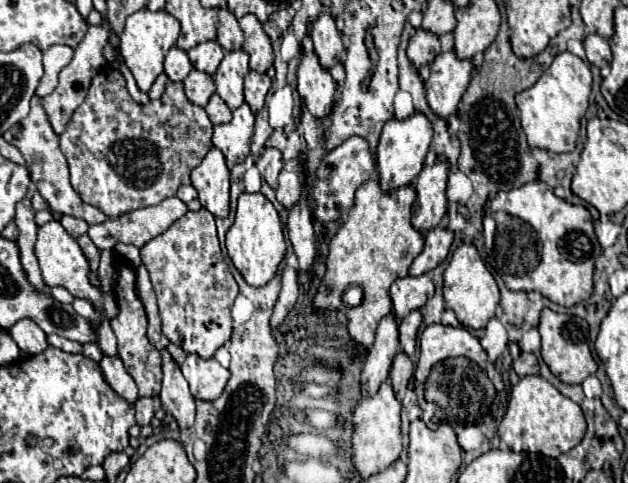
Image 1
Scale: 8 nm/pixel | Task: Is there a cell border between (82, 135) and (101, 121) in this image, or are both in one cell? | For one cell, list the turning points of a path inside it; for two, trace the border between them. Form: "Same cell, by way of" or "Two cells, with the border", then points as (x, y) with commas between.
Same cell, by way of (89, 143), (106, 133)

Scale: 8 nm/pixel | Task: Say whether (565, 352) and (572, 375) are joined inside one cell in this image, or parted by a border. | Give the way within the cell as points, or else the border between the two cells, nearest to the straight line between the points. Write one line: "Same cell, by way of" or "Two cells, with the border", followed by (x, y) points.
Same cell, by way of (573, 362)

